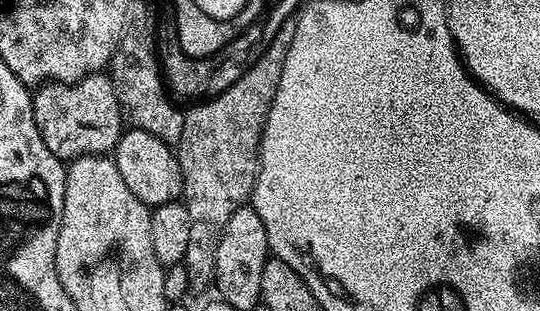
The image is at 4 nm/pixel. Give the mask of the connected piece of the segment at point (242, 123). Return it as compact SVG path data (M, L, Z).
M290 16L281 27L272 31L269 44L262 54L258 54L241 75L233 79L230 86L225 87L222 94L214 94L198 101L193 111L185 114L183 136L175 144L175 153L181 165L181 185L183 201L191 216L191 236L187 240L187 252L184 265L187 272L190 291L210 289L215 278L215 256L219 248L219 240L227 220L240 206L250 201L253 184L257 181L257 167L261 152L261 134L265 131L265 121L271 112L271 104L275 100L275 92L279 88L279 76L283 76L283 64L287 56L287 48L295 36L296 17Z

